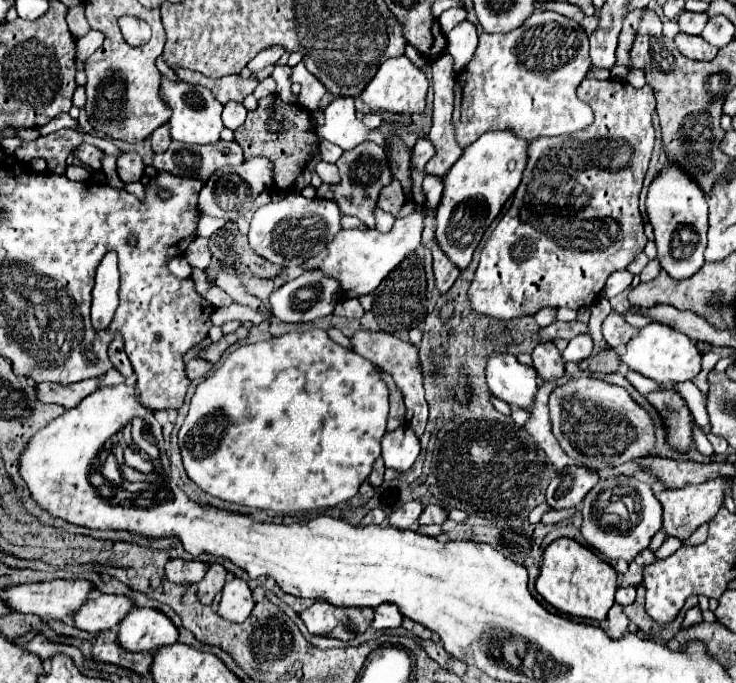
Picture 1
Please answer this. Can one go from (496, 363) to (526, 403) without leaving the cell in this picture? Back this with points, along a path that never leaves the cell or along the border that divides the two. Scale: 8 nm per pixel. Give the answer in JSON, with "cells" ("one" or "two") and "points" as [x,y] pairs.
{"cells":"one","points":[[515,383]]}

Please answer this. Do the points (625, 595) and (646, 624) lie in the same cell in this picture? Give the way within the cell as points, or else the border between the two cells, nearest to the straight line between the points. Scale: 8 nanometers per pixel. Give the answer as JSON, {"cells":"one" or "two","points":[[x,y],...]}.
{"cells":"two","points":[[623,606],[631,605],[635,601],[637,595],[637,587]]}

